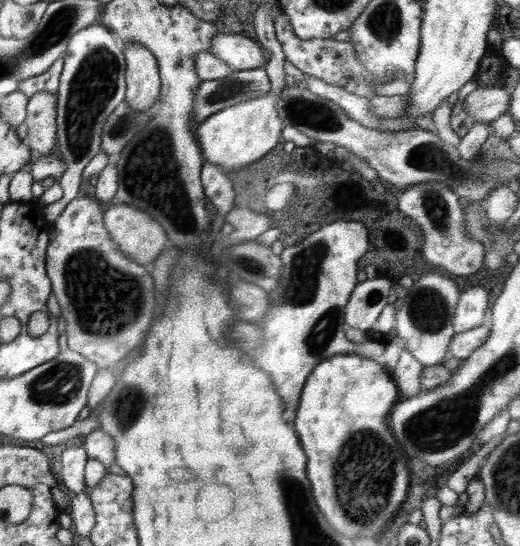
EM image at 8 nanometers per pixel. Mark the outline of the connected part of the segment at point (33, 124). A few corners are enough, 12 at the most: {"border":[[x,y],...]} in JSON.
{"border":[[57,96],[29,98],[26,144],[47,156],[56,144]]}

